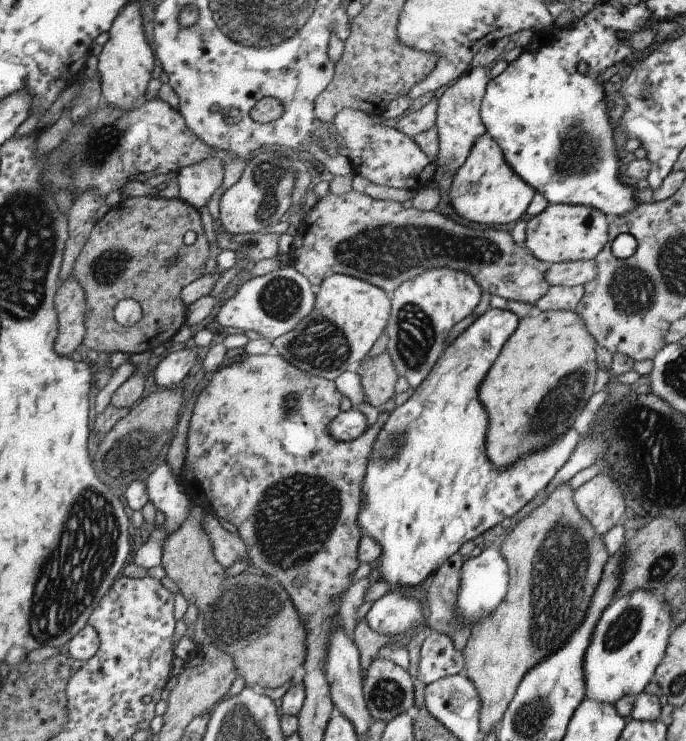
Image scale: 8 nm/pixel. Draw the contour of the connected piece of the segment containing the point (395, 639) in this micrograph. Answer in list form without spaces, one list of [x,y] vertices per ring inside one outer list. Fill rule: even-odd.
[[[362,618],[352,630],[353,642],[359,652],[359,668],[361,668],[361,680],[365,680],[365,670],[376,657],[377,651],[385,644],[405,642],[404,636],[385,636],[369,629],[365,619]]]

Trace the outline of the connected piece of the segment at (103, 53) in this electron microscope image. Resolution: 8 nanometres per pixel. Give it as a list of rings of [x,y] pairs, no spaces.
[[[135,2],[127,4],[113,20],[109,28],[109,39],[97,55],[97,71],[100,77],[100,92],[108,106],[131,110],[137,107],[137,100],[143,98],[147,82],[154,67],[154,52],[146,42],[141,12]]]

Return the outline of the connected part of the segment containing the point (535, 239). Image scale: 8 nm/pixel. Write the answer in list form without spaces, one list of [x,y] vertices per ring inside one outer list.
[[[548,203],[539,214],[526,218],[524,248],[547,264],[595,259],[607,243],[609,216],[591,206]]]

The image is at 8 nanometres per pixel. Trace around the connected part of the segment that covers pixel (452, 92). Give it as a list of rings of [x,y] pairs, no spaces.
[[[470,68],[457,80],[447,85],[445,92],[437,98],[436,120],[434,130],[438,139],[438,152],[435,164],[439,162],[441,172],[457,171],[465,163],[473,142],[484,135],[485,128],[479,120],[479,108],[485,88],[489,82],[483,68]]]

